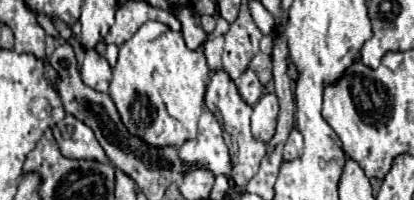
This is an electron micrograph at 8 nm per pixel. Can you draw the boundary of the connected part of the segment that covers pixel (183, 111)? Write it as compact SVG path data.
M146 21L132 39L120 45L108 93L132 135L154 147L180 147L197 135L208 81L208 65L202 49L190 51L182 33L158 21Z

